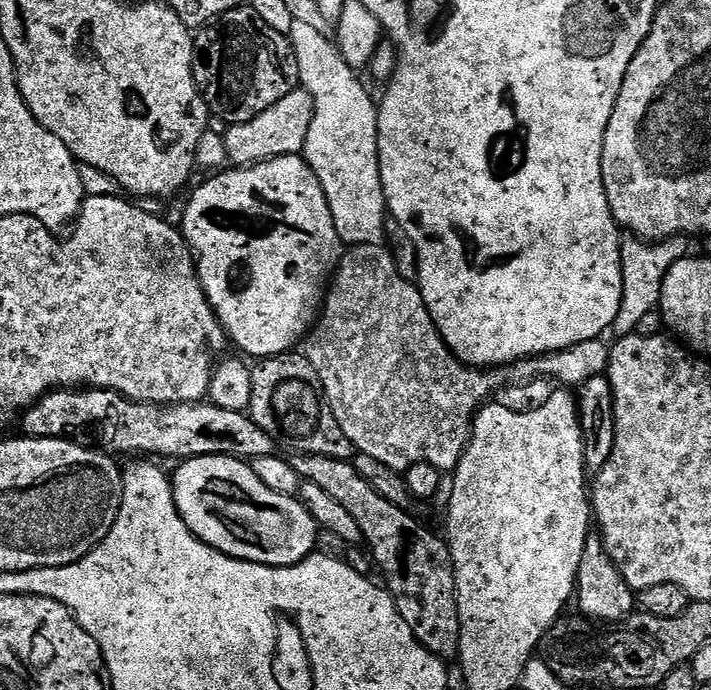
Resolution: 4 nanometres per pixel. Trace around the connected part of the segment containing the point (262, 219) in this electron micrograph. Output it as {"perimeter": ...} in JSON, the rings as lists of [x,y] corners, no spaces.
{"perimeter":[[[303,155],[279,156],[273,160],[267,160],[261,164],[250,164],[247,166],[236,166],[229,170],[220,170],[205,182],[201,188],[191,189],[192,197],[188,200],[188,205],[184,208],[184,224],[182,231],[188,247],[192,250],[192,255],[196,257],[196,273],[200,275],[200,284],[204,288],[206,298],[210,306],[220,319],[220,324],[224,327],[224,334],[233,345],[237,344],[243,355],[256,356],[255,358],[267,358],[270,356],[282,356],[285,352],[293,351],[312,331],[320,314],[328,286],[333,272],[340,264],[342,255],[342,241],[335,228],[335,219],[331,214],[330,206],[327,204],[326,194],[315,176],[314,170],[308,165]]]}

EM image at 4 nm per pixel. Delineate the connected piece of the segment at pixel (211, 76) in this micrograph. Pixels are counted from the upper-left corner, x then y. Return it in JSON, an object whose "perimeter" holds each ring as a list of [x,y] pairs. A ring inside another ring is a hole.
{"perimeter":[[[251,6],[230,10],[220,19],[205,24],[195,33],[194,82],[209,113],[225,125],[250,122],[262,110],[270,110],[274,102],[282,102],[286,94],[301,87],[298,62],[289,37],[266,26]]]}

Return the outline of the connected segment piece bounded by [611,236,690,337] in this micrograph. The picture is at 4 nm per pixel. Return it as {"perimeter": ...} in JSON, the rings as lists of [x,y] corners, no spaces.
{"perimeter":[[[672,236],[668,240],[649,242],[639,238],[624,238],[620,242],[622,254],[622,306],[618,310],[618,318],[613,322],[611,331],[617,337],[631,336],[641,317],[651,311],[657,311],[660,306],[662,282],[674,266],[674,262],[685,260],[690,255],[689,237]]]}

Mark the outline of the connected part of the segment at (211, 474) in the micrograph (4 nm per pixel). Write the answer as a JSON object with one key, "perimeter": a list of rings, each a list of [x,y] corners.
{"perimeter":[[[199,456],[175,465],[176,473],[171,473],[172,493],[182,514],[182,522],[190,526],[199,540],[206,542],[214,550],[246,562],[265,564],[275,568],[289,568],[316,552],[318,525],[313,516],[296,496],[278,494],[270,486],[262,483],[262,478],[254,474],[251,463],[236,456]]]}

